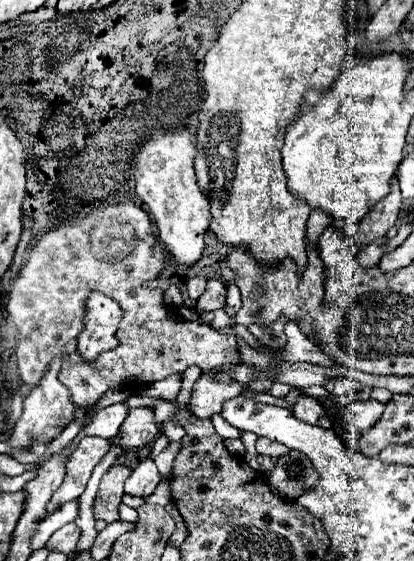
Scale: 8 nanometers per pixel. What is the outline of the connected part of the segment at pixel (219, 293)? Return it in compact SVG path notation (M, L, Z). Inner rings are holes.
M209 280L207 282L207 290L201 294L201 298L197 300L195 308L199 312L219 310L219 308L225 306L225 298L227 298L227 288L219 280Z

